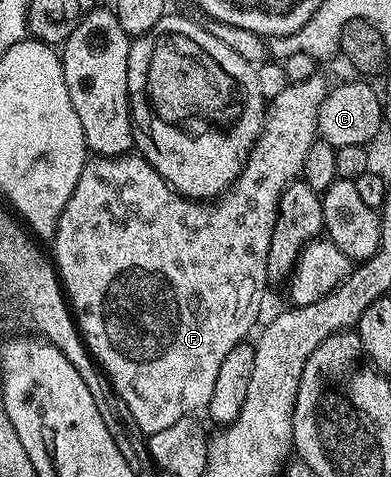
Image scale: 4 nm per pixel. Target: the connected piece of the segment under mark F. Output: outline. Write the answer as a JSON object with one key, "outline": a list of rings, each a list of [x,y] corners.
{"outline":[[[315,73],[312,77],[308,77],[308,81],[287,83],[286,88],[275,99],[269,100],[262,132],[255,141],[254,148],[250,150],[250,156],[246,159],[238,180],[223,195],[219,195],[216,201],[184,198],[183,195],[173,191],[164,181],[164,177],[160,177],[160,173],[152,169],[150,162],[138,153],[94,157],[84,165],[80,173],[80,181],[76,181],[76,189],[72,189],[72,197],[68,197],[68,205],[64,205],[62,215],[58,219],[58,228],[54,230],[52,260],[57,268],[70,310],[73,311],[82,342],[104,372],[113,394],[117,396],[120,403],[122,398],[121,406],[124,411],[126,406],[127,411],[125,414],[127,416],[130,414],[134,418],[134,423],[143,431],[143,436],[149,437],[160,433],[160,429],[168,429],[168,425],[180,421],[180,417],[194,415],[197,407],[209,408],[212,389],[216,385],[216,373],[224,357],[228,357],[228,353],[232,353],[232,349],[236,349],[236,345],[243,342],[249,336],[246,334],[253,329],[254,322],[262,311],[262,298],[266,295],[266,287],[268,288],[268,245],[272,245],[272,229],[276,225],[280,197],[286,186],[301,176],[304,157],[308,157],[308,149],[312,149],[318,135],[318,114],[327,90],[328,82],[326,83],[325,77],[322,73]]]}

